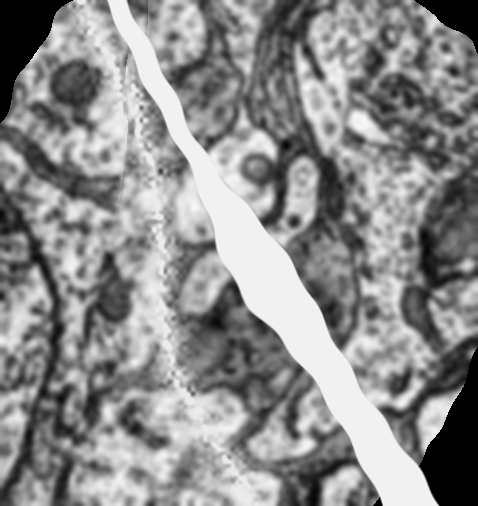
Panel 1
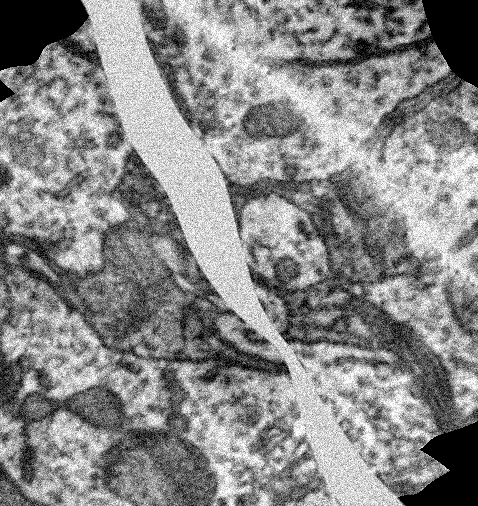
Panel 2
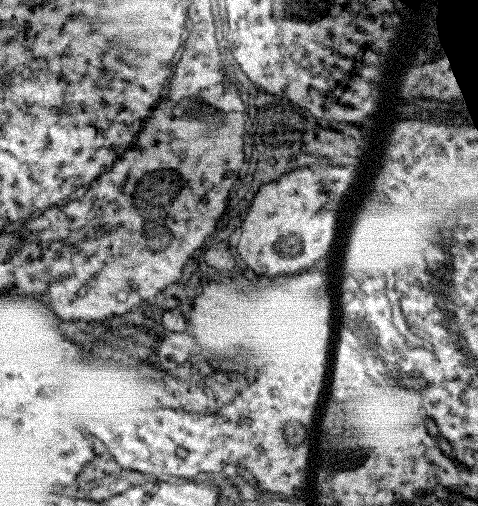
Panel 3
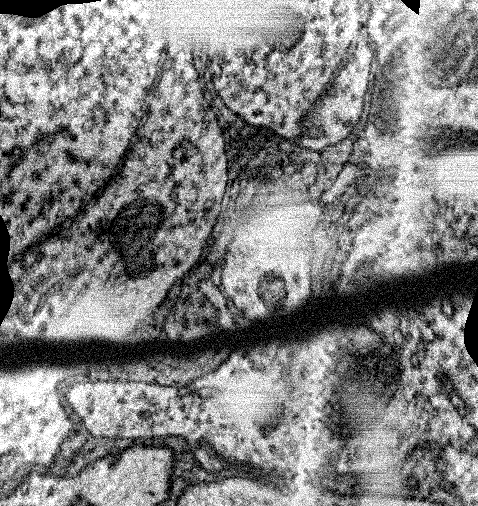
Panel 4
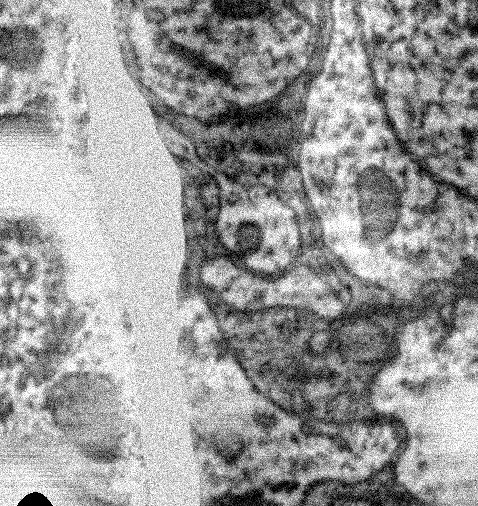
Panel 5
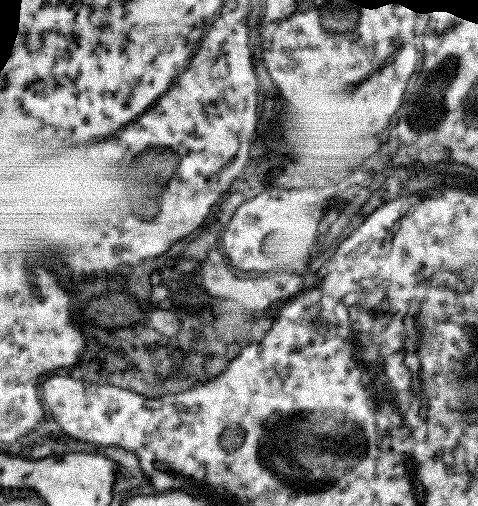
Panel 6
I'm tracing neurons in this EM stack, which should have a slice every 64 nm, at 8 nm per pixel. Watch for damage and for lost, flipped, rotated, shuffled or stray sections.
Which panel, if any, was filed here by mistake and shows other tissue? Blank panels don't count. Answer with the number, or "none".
none

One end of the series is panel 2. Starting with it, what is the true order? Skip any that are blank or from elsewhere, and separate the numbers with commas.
2, 1, 5, 6, 4, 3

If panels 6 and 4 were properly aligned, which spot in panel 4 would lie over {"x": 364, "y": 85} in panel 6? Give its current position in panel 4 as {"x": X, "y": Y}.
{"x": 323, "y": 93}

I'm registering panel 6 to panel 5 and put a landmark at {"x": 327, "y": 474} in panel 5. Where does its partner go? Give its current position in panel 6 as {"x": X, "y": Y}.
{"x": 117, "y": 444}

